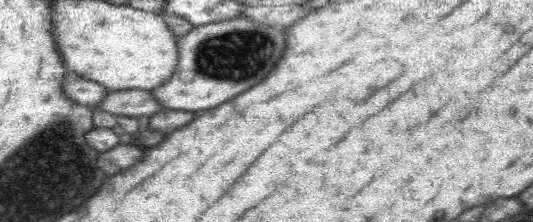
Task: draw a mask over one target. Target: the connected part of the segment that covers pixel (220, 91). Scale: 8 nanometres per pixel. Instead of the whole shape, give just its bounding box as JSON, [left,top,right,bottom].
[151,17,285,112]

